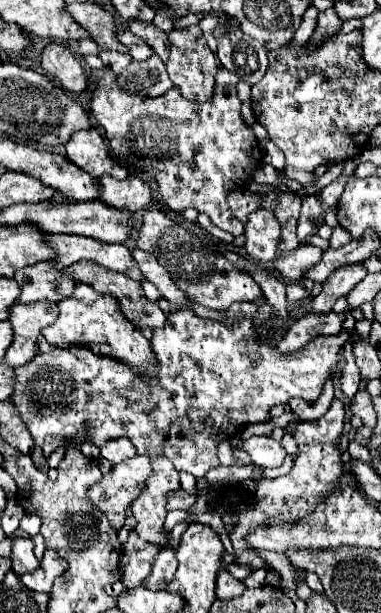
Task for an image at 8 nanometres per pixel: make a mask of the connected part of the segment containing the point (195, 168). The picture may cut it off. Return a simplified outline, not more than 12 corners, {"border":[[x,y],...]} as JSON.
{"border":[[235,87],[197,103],[119,91],[89,101],[113,157],[171,211],[233,235],[227,205],[261,161]]}

